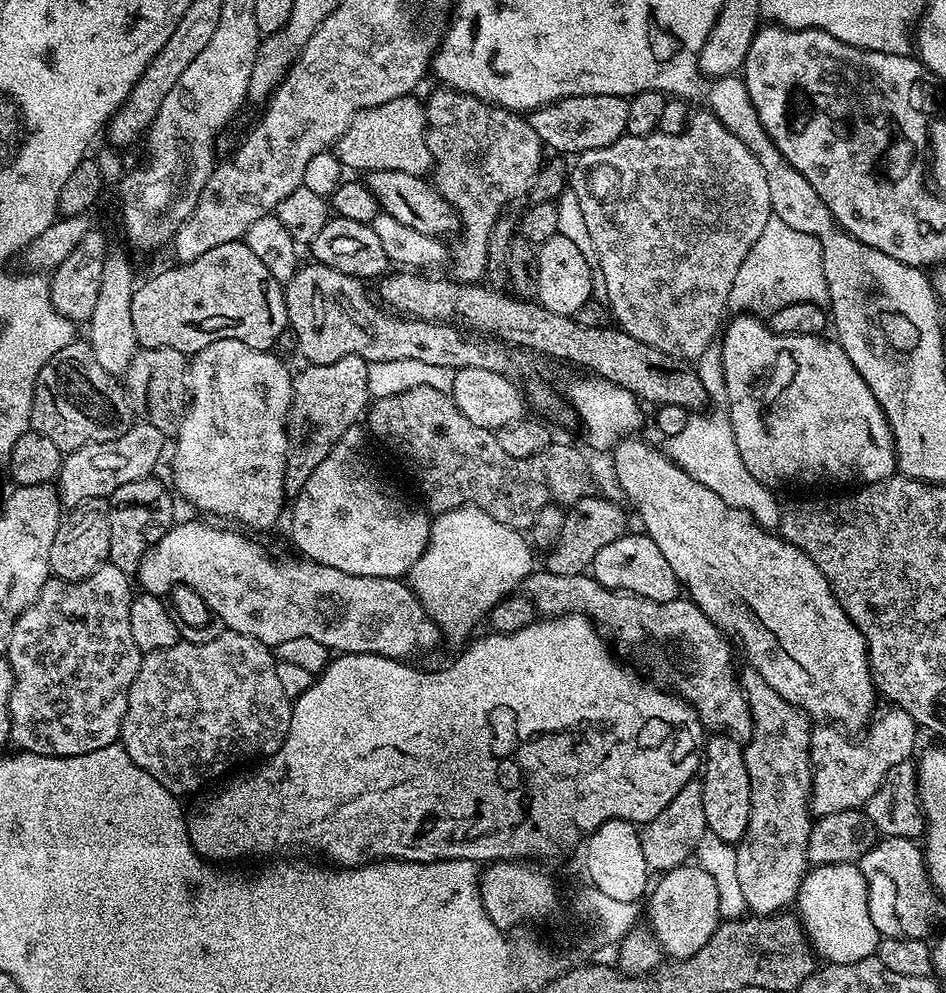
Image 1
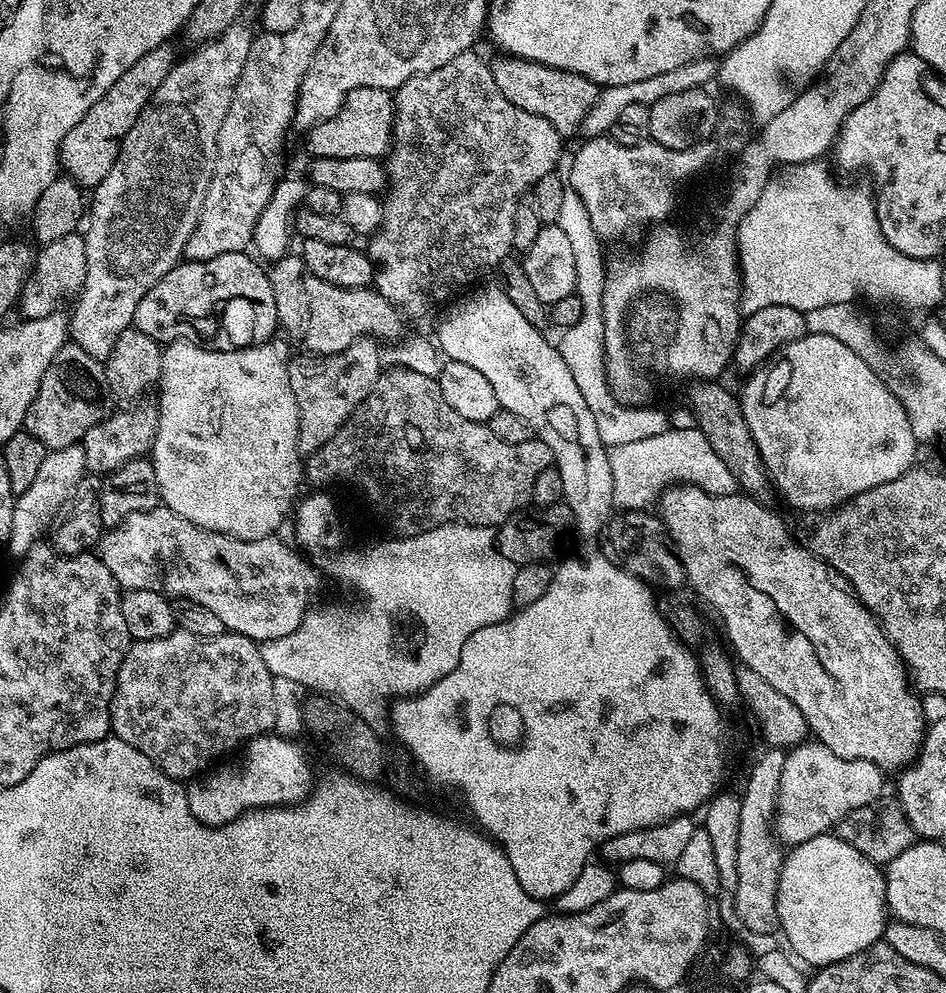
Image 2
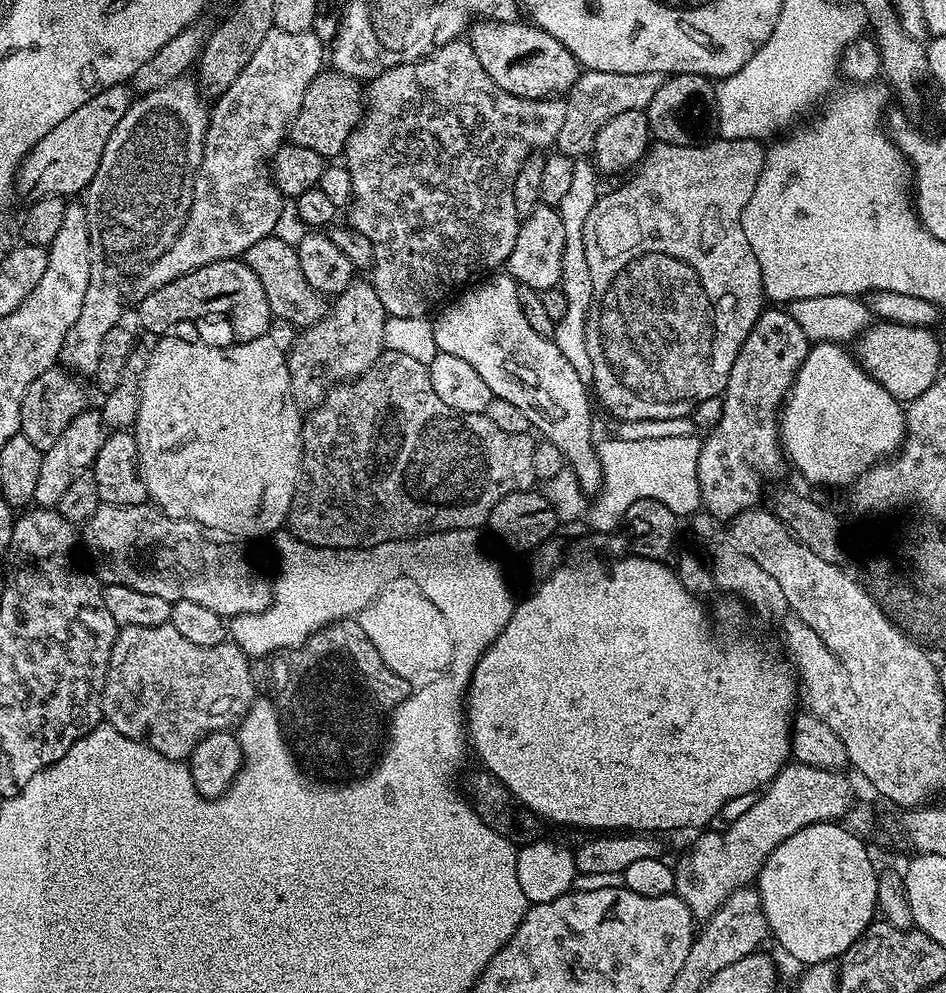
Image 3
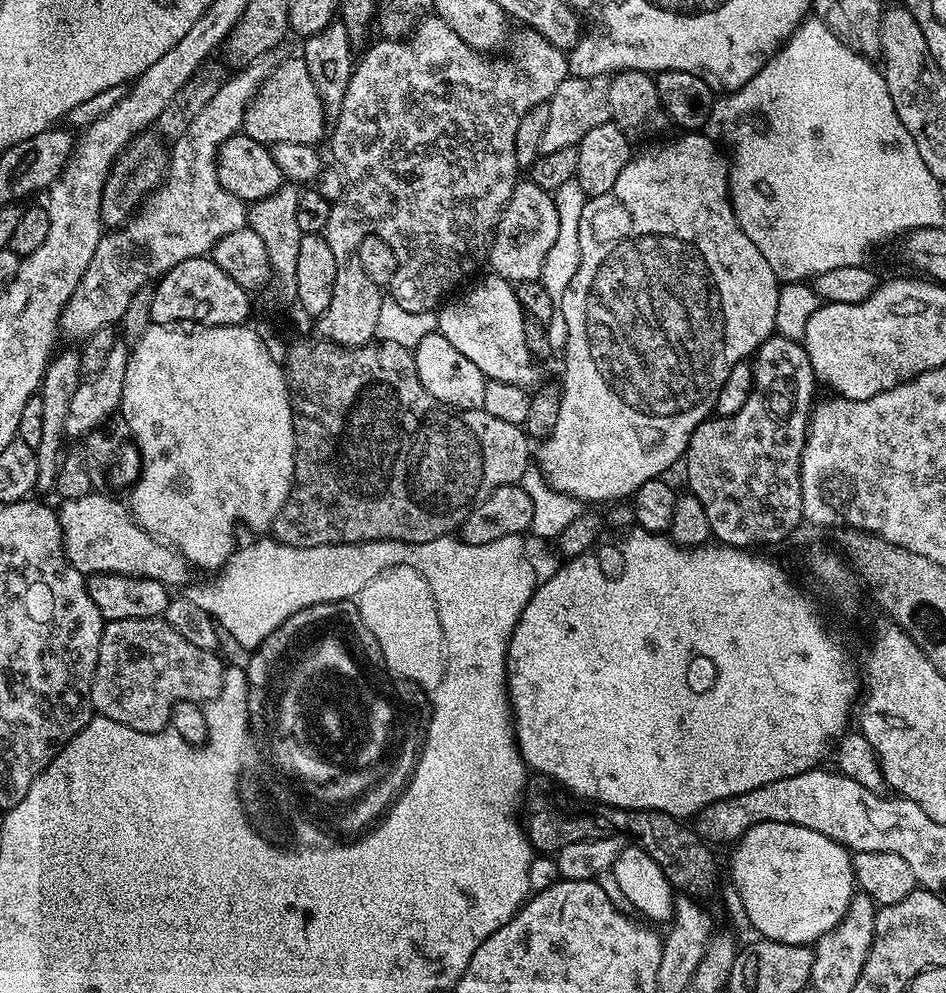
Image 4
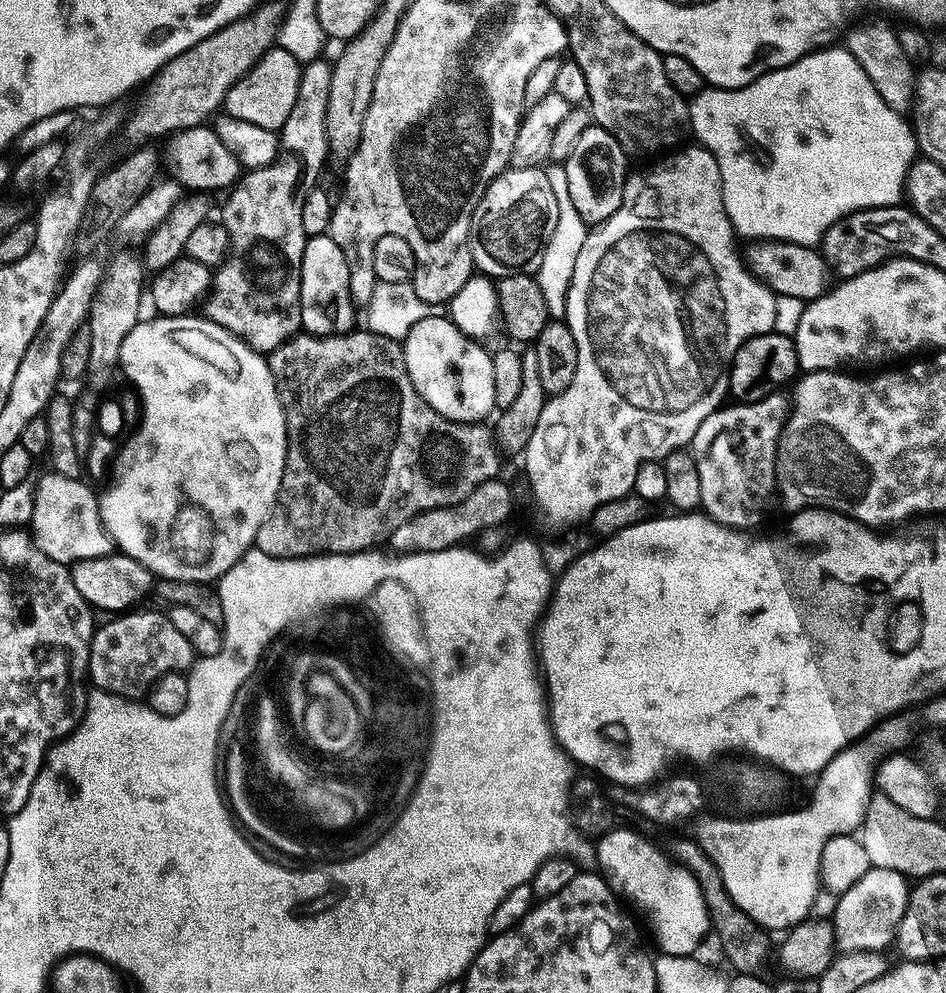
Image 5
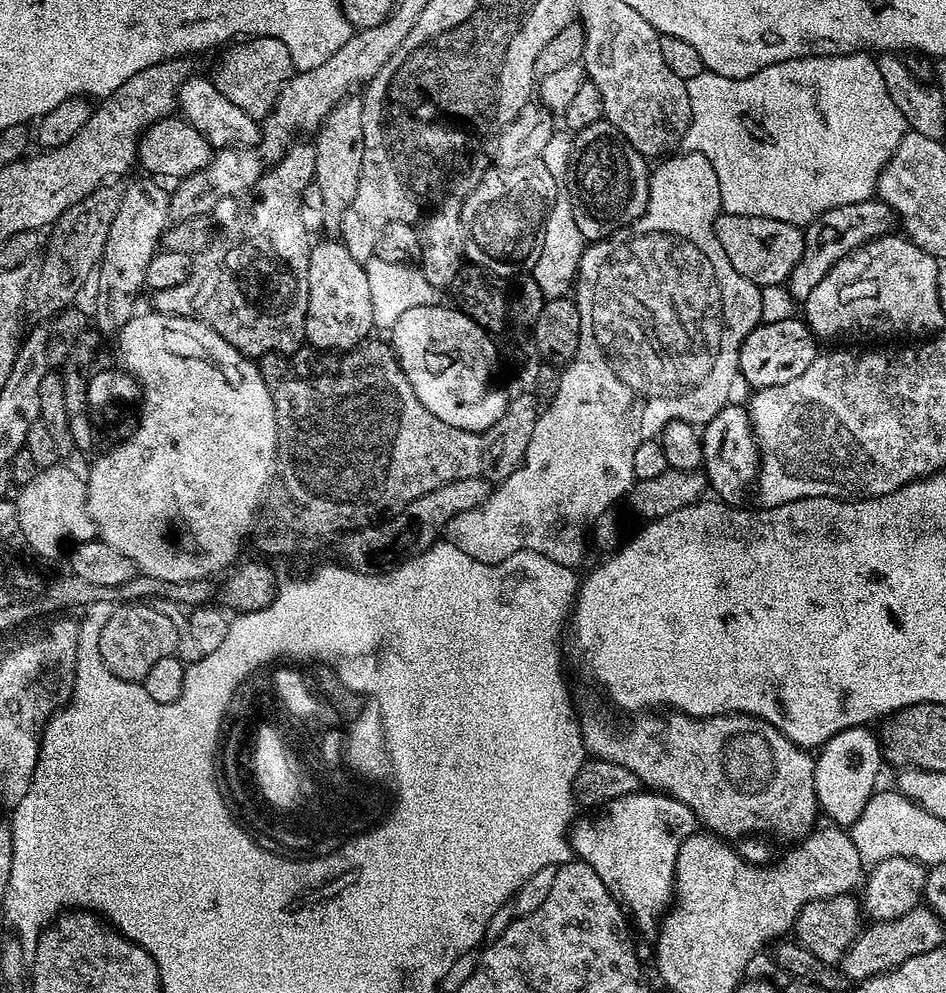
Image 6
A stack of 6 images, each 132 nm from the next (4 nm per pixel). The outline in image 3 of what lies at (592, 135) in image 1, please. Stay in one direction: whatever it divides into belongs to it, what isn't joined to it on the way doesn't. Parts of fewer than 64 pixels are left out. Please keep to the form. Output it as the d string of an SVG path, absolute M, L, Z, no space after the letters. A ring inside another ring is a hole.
M484 20L471 25L470 43L478 62L482 62L482 70L486 70L488 77L502 86L502 90L515 96L538 100L553 94L567 94L580 77L582 65L548 32L531 23L520 23Z

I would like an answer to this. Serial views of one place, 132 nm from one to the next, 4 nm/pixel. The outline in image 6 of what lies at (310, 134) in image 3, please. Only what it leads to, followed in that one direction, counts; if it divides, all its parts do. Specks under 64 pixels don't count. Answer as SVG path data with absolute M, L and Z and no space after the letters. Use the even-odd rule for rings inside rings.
M253 36L236 43L228 46L233 48L225 50L224 57L216 68L214 83L225 98L230 98L230 102L238 106L238 110L250 114L252 120L260 122L272 113L282 86L294 74L290 50L286 50L278 38L269 36Z

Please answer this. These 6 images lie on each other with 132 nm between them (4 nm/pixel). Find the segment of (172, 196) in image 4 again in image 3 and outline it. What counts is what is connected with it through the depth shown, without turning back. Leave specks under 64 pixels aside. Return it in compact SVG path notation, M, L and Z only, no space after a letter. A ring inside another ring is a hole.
M274 30L269 36L262 38L262 46L254 50L254 58L246 62L242 74L238 74L232 85L211 105L208 129L204 135L202 162L196 171L188 217L179 225L180 233L171 237L172 245L145 270L145 293L153 292L155 288L160 288L195 268L219 260L243 257L245 250L254 246L254 242L277 231L276 223L280 220L282 197L275 187L270 186L267 179L260 180L260 155L264 155L264 158L271 157L272 153L285 143L286 129L290 122L296 119L296 111L302 106L302 98L309 82L320 75L320 63L323 60L325 63L326 50L315 31L290 34Z

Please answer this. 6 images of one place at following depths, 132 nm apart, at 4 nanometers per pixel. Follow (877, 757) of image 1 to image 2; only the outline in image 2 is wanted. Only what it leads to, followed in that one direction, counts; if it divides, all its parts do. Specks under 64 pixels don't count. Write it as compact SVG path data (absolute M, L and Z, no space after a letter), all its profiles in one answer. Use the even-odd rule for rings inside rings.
M819 742L796 745L784 757L776 799L774 831L785 845L795 846L815 836L831 833L850 810L881 799L885 773L874 762L838 758Z

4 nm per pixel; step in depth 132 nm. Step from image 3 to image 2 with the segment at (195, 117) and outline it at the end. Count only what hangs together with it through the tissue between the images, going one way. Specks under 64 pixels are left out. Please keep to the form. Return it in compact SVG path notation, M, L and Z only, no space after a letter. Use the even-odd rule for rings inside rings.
M244 18L236 20L230 26L230 30L226 30L220 35L219 40L209 40L206 44L193 47L191 49L192 53L185 60L184 57L177 59L170 70L170 74L166 74L166 82L162 82L162 86L158 86L154 90L150 102L138 114L134 126L130 126L130 134L126 134L122 146L118 150L118 158L114 158L114 166L110 166L110 174L106 174L106 178L102 178L100 185L91 193L90 207L86 212L86 228L88 224L88 232L85 231L83 233L86 278L84 279L83 288L80 289L74 303L71 305L73 308L72 312L70 311L68 322L71 343L82 346L82 350L86 350L86 354L90 354L90 358L101 362L110 358L110 350L114 350L114 342L118 342L118 334L122 334L122 330L133 327L134 310L138 310L138 302L142 302L146 290L150 290L150 286L158 283L174 265L181 263L186 242L190 242L190 234L194 234L194 226L198 226L200 221L202 202L206 202L206 190L210 186L212 177L216 175L216 139L218 138L218 130L222 130L222 122L226 118L228 107L234 98L236 83L246 66L248 55L250 54L254 31L252 32L251 26L246 21L247 19Z

